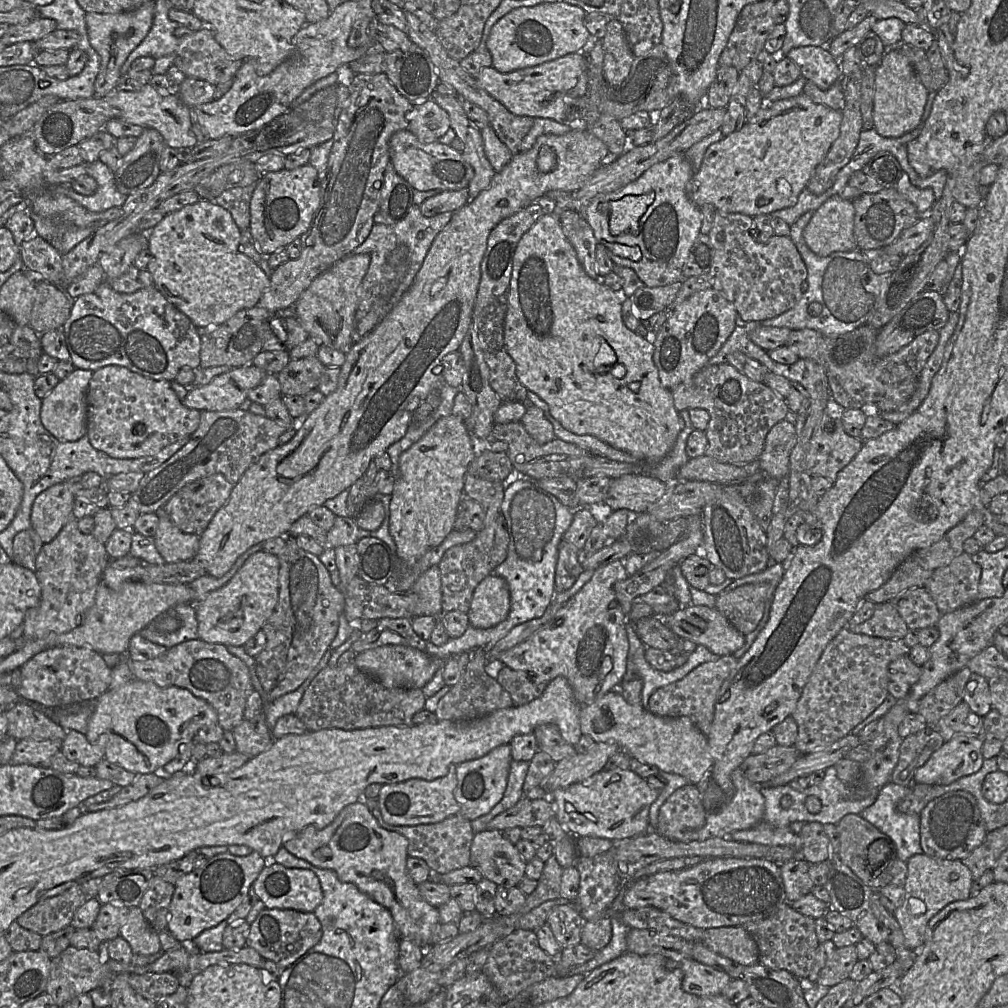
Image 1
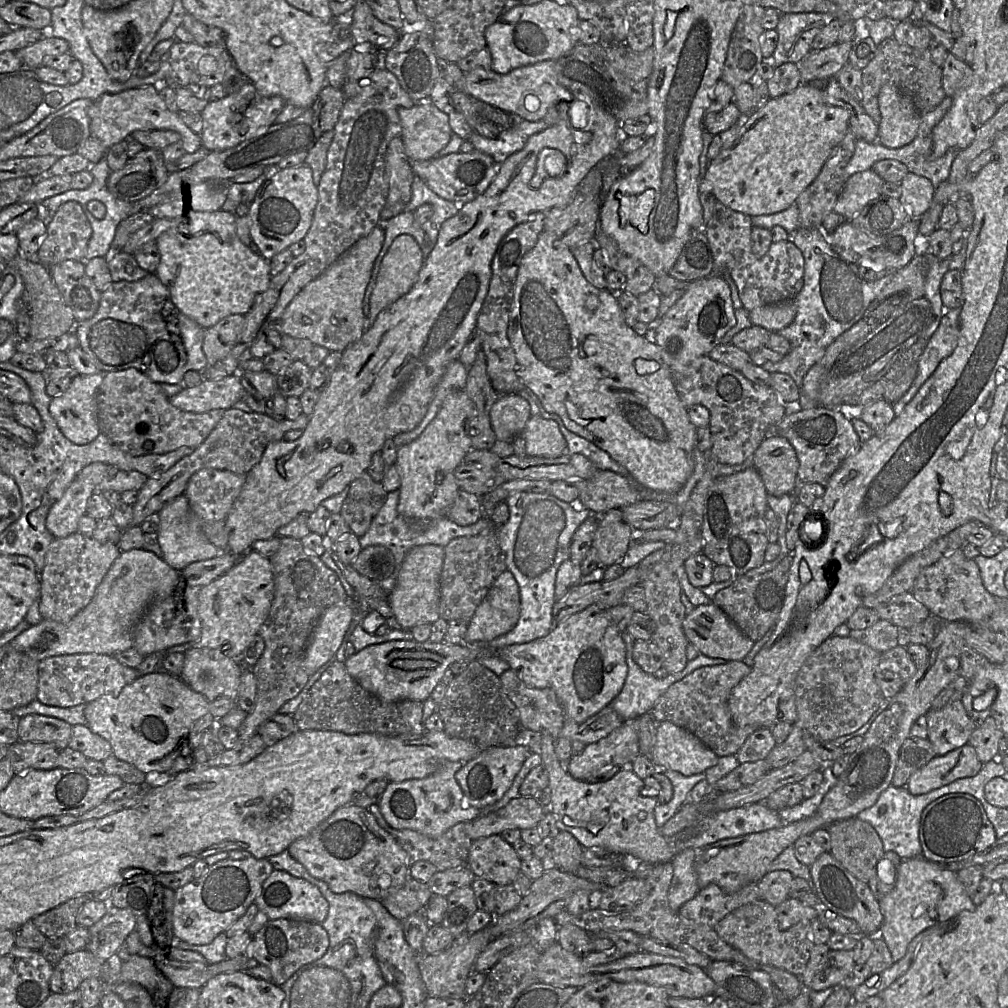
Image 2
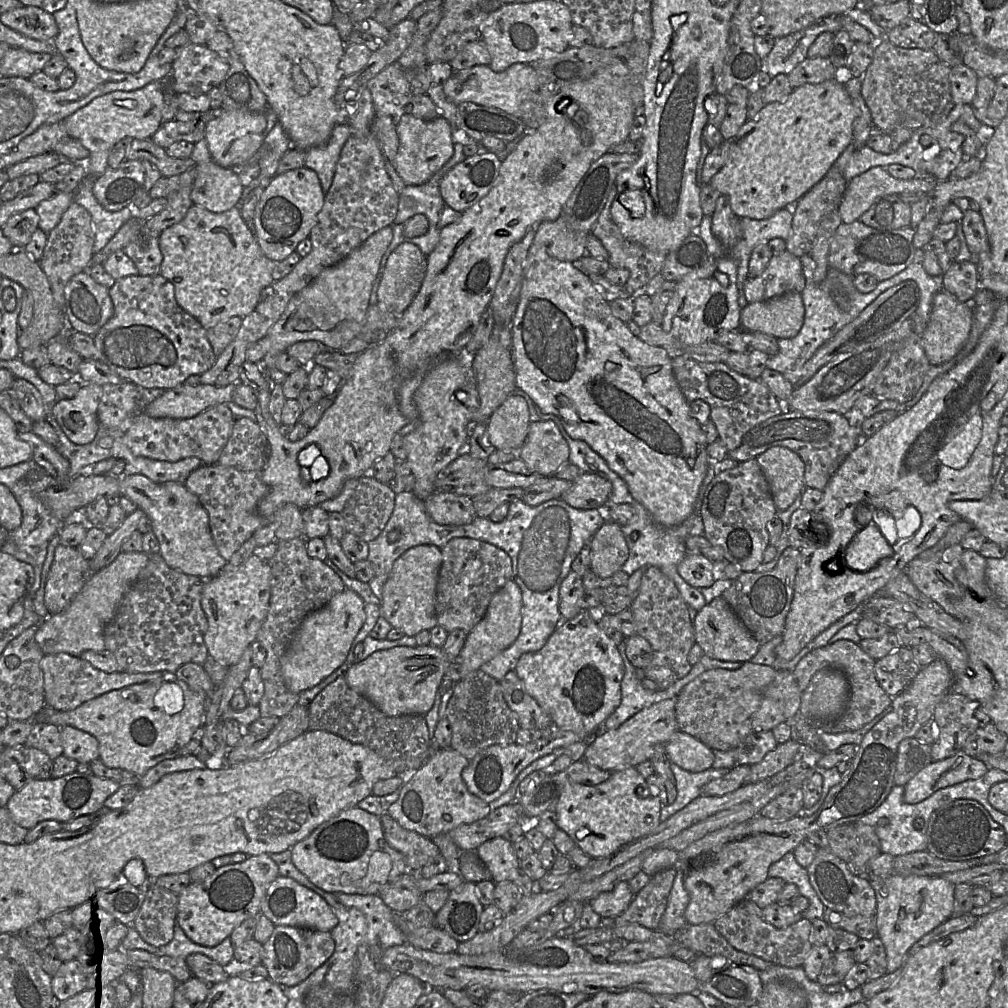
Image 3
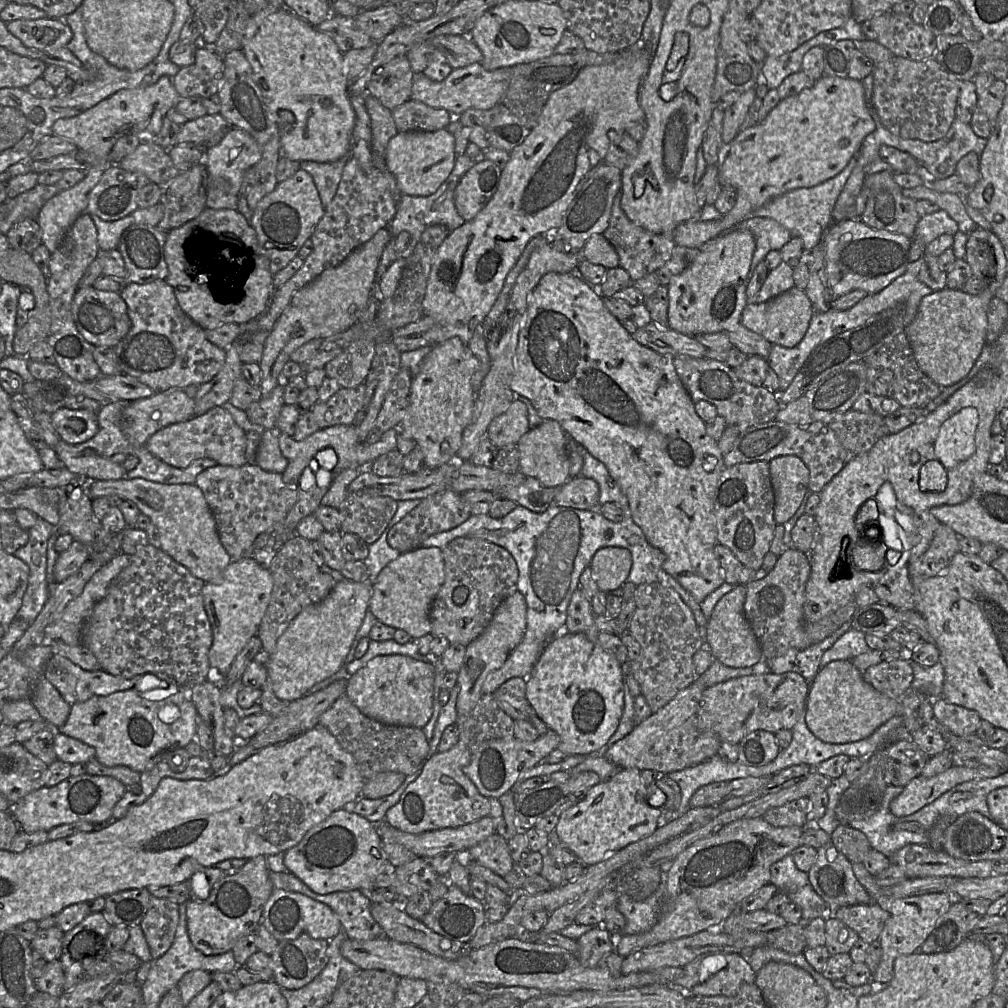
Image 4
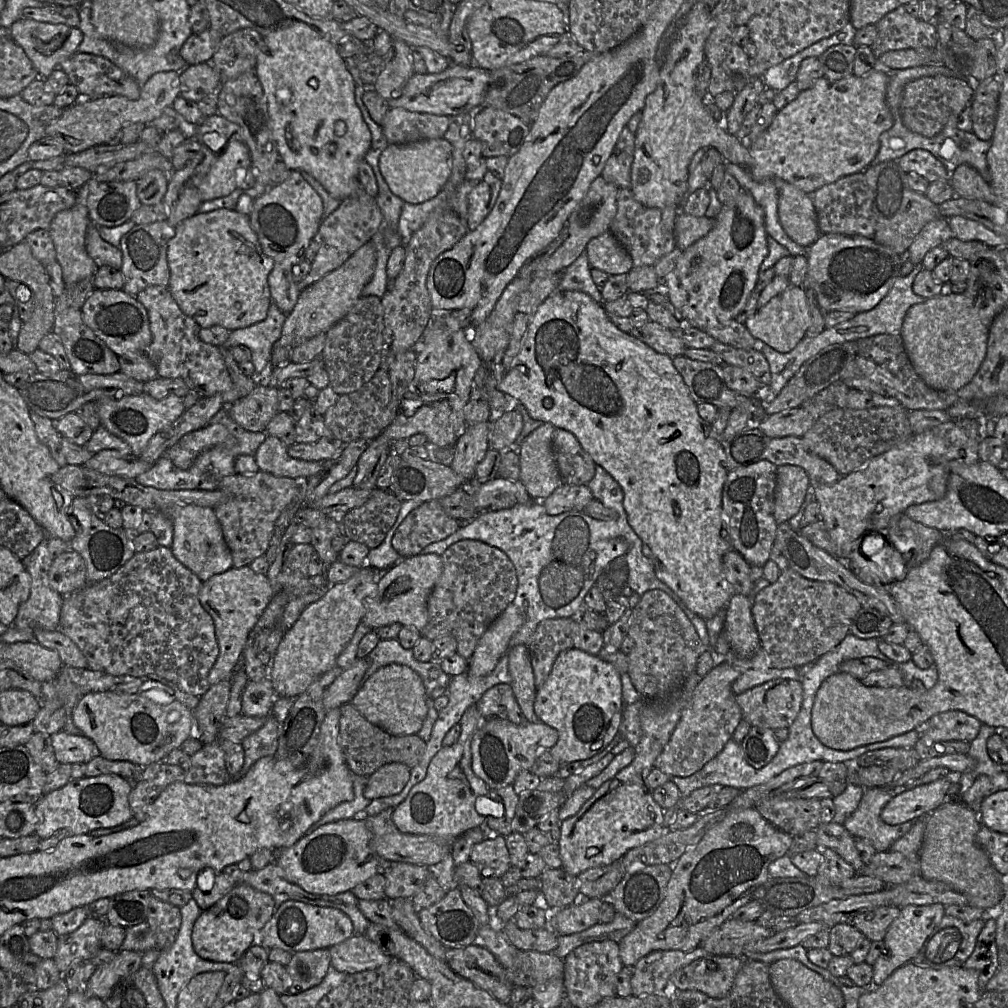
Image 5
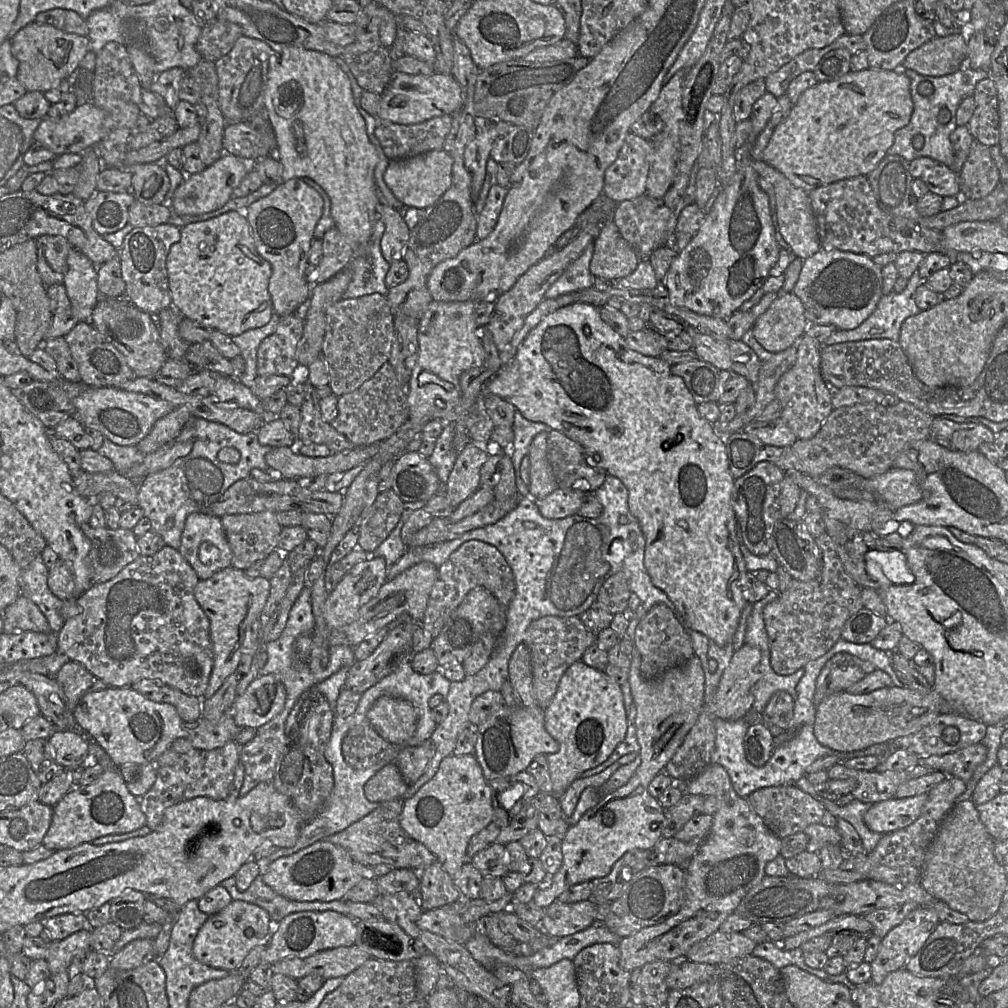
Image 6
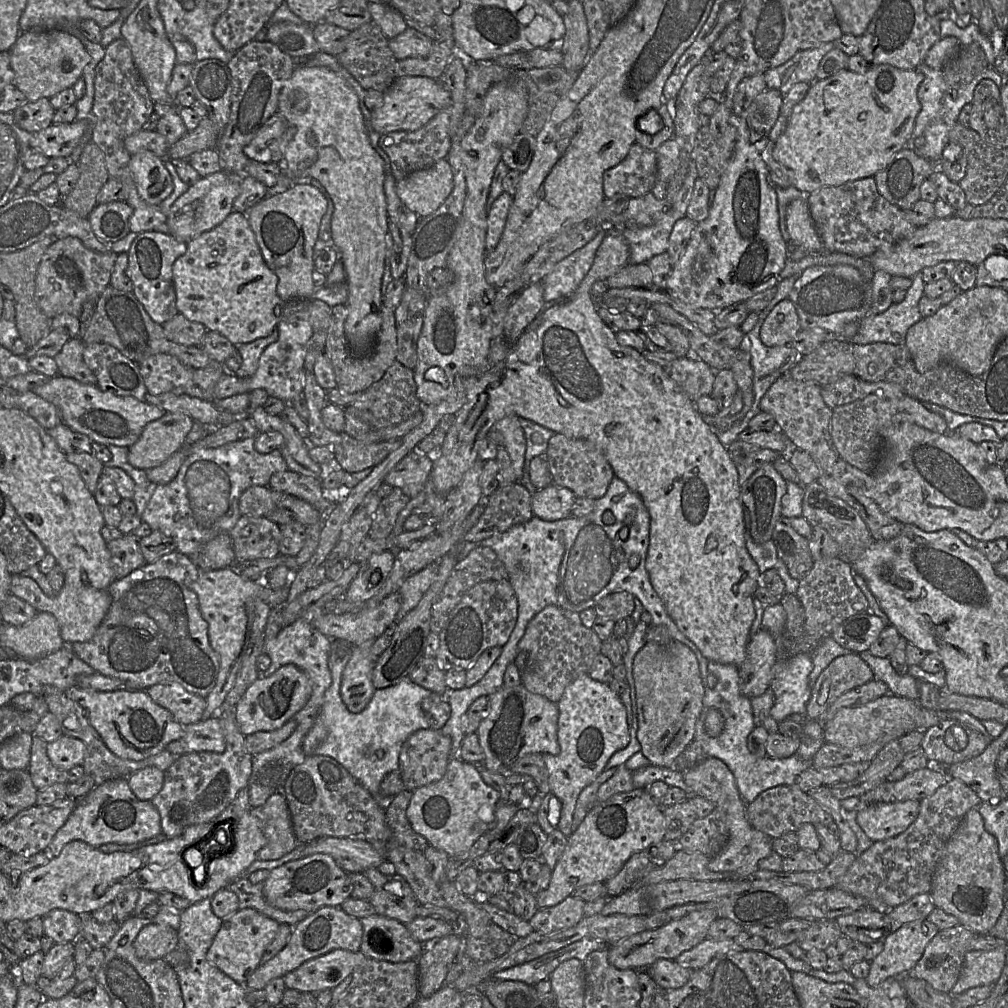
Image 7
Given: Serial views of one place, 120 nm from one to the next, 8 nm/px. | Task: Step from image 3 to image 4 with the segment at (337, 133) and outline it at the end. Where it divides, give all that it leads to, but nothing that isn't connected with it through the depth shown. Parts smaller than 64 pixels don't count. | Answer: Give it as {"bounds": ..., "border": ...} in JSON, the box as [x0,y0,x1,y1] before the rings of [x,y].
{"bounds":[300,154,350,207],"border":[[[346,154],[334,162],[300,162],[300,169],[307,171],[313,177],[324,207],[333,200],[342,177],[343,168],[349,158],[350,154]]]}

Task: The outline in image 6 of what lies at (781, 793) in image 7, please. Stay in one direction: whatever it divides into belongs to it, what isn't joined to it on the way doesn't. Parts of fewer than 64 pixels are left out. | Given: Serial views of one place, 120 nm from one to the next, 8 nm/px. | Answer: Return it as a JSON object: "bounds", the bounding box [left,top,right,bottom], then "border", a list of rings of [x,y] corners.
{"bounds":[748,785,825,839],"border":[[[797,785],[764,787],[754,791],[748,801],[766,826],[780,839],[804,830],[811,824],[821,823],[825,807]]]}

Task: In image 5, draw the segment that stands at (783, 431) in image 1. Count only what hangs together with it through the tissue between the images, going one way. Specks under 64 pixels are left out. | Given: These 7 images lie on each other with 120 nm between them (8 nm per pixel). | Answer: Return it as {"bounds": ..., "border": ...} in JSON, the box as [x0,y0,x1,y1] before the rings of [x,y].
{"bounds":[774,464,809,525],"border":[[[789,464],[777,467],[774,494],[774,518],[777,525],[788,522],[798,513],[809,485],[808,475],[803,468]]]}

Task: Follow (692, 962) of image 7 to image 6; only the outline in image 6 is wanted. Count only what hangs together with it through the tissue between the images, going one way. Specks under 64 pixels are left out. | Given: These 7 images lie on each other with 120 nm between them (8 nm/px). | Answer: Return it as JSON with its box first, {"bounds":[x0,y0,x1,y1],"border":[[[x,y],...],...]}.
{"bounds":[685,930,756,964],"border":[[[717,930],[706,939],[694,944],[685,959],[706,964],[725,964],[752,954],[756,943],[742,932],[724,933]]]}

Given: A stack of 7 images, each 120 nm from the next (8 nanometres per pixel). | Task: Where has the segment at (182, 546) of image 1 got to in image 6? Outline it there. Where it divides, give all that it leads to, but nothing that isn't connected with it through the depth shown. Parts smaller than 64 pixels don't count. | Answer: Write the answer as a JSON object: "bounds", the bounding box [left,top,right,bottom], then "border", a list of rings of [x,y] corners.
{"bounds":[178,513,233,580],"border":[[[208,513],[188,515],[178,549],[200,580],[232,566],[233,552],[220,517]]]}

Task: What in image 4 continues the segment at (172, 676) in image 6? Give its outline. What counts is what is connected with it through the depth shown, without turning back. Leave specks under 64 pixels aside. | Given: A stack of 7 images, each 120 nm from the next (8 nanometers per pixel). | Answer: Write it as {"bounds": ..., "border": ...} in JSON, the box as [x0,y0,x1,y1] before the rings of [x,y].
{"bounds":[82,544,213,688],"border":[[[150,544],[130,556],[130,564],[111,582],[104,598],[86,619],[82,628],[82,645],[92,652],[102,670],[119,677],[133,678],[160,672],[182,688],[206,681],[211,669],[208,654],[213,642],[213,629],[204,607],[202,589],[205,582],[162,549]]]}

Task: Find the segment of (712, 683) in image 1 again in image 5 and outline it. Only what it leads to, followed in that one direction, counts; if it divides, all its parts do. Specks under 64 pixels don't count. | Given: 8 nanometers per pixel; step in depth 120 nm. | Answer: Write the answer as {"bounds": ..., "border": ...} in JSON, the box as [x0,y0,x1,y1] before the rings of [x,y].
{"bounds":[736,679,803,728],"border":[[[775,679],[736,695],[742,720],[751,727],[789,728],[796,719],[803,698],[800,680]]]}

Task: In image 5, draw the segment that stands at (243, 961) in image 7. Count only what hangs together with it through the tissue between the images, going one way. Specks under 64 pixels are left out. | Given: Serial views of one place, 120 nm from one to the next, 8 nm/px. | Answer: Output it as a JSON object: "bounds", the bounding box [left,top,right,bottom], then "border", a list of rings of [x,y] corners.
{"bounds":[192,884,275,963],"border":[[[236,884],[212,907],[202,910],[194,923],[192,943],[195,952],[203,959],[215,962],[239,963],[275,912],[271,895],[248,884]]]}

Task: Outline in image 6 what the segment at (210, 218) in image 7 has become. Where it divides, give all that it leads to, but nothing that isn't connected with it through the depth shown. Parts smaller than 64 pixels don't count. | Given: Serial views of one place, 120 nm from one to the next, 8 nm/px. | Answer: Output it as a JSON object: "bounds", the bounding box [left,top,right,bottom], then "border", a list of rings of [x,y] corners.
{"bounds":[169,153,249,217],"border":[[[224,153],[213,165],[199,173],[186,175],[169,201],[174,217],[197,216],[223,207],[234,190],[240,185],[249,171],[249,164],[242,158]]]}

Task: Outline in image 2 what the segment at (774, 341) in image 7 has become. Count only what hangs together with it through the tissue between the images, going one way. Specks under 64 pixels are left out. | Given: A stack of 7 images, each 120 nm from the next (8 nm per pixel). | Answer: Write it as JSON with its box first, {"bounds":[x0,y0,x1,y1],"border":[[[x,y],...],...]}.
{"bounds":[749,300,797,333],"border":[[[794,300],[757,307],[749,312],[749,319],[754,326],[761,326],[777,333],[789,326],[795,319],[797,308]]]}

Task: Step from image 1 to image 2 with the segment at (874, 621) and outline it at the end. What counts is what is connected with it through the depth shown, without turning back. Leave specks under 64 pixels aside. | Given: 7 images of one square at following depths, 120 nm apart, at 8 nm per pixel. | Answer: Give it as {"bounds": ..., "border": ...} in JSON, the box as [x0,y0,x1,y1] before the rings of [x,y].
{"bounds":[850,619,899,653],"border":[[[879,619],[868,628],[862,630],[855,629],[850,632],[852,638],[880,653],[885,653],[899,646],[898,634],[899,627],[883,619]]]}

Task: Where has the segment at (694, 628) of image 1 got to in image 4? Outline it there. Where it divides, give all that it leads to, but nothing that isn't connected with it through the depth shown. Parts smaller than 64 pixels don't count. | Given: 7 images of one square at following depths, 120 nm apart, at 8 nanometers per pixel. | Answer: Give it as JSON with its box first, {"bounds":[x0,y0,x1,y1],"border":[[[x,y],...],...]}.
{"bounds":[705,585,762,668],"border":[[[745,585],[734,586],[720,598],[706,625],[705,643],[711,654],[722,664],[733,668],[750,667],[762,657],[759,642],[744,614]]]}

